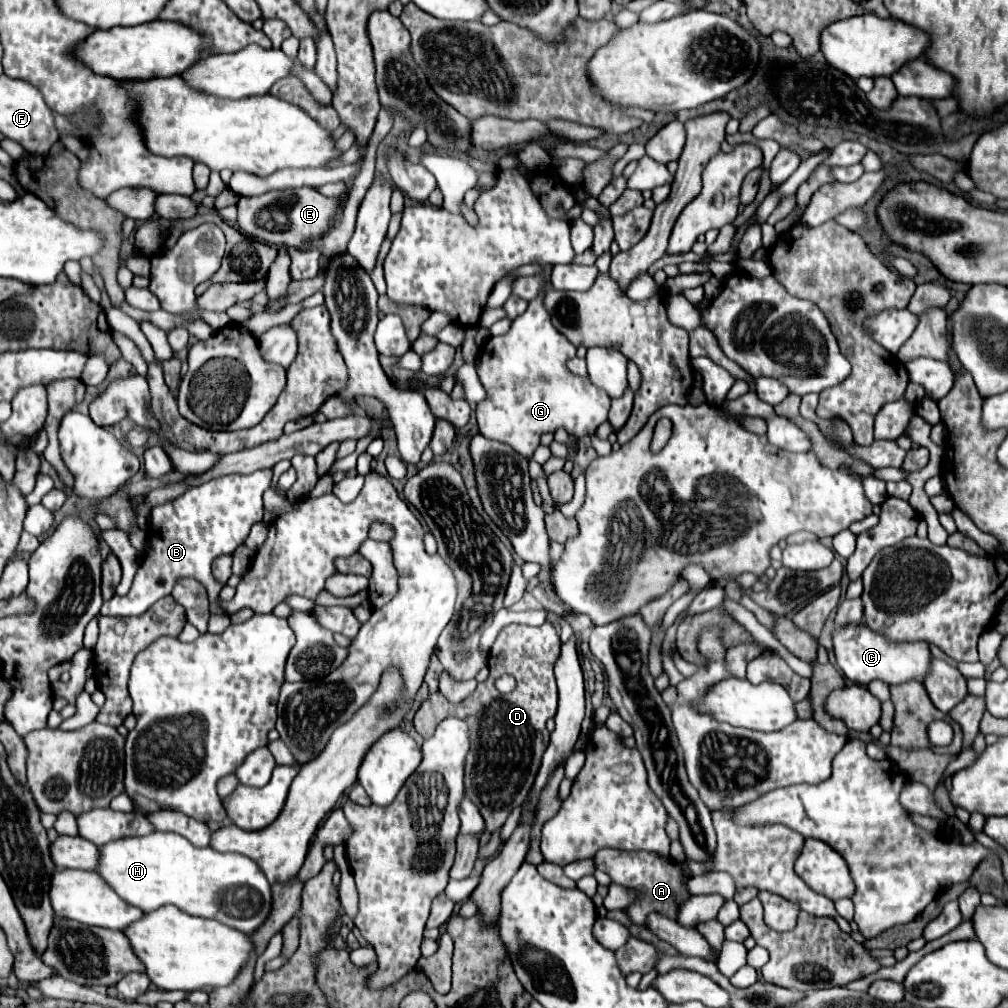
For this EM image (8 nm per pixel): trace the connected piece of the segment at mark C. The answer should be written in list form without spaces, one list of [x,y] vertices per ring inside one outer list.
[[[851,624],[851,626],[835,626],[833,632],[833,646],[835,658],[841,672],[855,684],[867,686],[871,680],[883,680],[891,686],[901,682],[925,682],[929,674],[931,650],[929,642],[889,642],[879,632],[869,630],[865,624]]]

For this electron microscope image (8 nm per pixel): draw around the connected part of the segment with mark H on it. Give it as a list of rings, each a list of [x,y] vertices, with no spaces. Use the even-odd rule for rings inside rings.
[[[153,832],[143,838],[119,838],[117,842],[107,842],[99,846],[101,862],[97,866],[97,874],[101,874],[103,882],[111,886],[125,902],[151,912],[165,904],[175,904],[179,910],[201,916],[201,918],[215,918],[221,924],[237,928],[241,932],[257,930],[269,916],[271,910],[271,890],[267,878],[261,874],[259,866],[243,854],[221,854],[213,848],[197,848],[189,840],[181,838],[179,834],[169,832]]]

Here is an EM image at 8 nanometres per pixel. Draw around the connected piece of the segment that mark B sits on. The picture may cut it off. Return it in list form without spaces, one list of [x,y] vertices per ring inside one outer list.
[[[257,470],[257,472],[247,474],[247,476],[229,474],[229,476],[221,476],[217,480],[211,480],[207,484],[201,484],[197,488],[191,488],[185,494],[181,494],[179,498],[175,498],[175,500],[171,500],[163,506],[155,506],[153,512],[151,512],[151,536],[159,538],[159,540],[151,540],[151,550],[141,560],[141,566],[139,566],[139,570],[133,578],[131,590],[123,598],[117,598],[117,594],[115,594],[111,600],[103,602],[101,614],[103,616],[123,616],[123,618],[139,616],[153,602],[171,594],[171,588],[173,588],[177,576],[189,576],[189,578],[199,580],[205,586],[205,590],[209,594],[209,600],[215,602],[223,584],[213,578],[211,564],[217,556],[231,554],[237,546],[241,546],[245,542],[251,526],[263,520],[263,500],[261,498],[263,498],[263,492],[271,486],[271,478],[273,478],[271,470]]]

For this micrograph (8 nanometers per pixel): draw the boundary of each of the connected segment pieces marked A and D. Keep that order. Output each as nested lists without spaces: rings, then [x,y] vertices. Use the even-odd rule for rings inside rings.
[[[603,848],[595,854],[593,860],[597,864],[597,870],[603,870],[605,874],[609,874],[613,884],[621,884],[629,890],[639,892],[639,896],[633,900],[633,904],[629,904],[623,910],[627,914],[627,918],[637,926],[645,926],[647,916],[653,912],[667,916],[671,920],[677,920],[677,908],[681,906],[681,902],[685,902],[691,896],[687,892],[689,878],[683,874],[683,868],[681,868],[681,876],[679,876],[679,864],[671,858],[661,858],[659,854],[651,854],[645,850],[625,852],[625,850],[615,850],[615,848]]]
[[[545,622],[543,626],[523,626],[523,624],[509,624],[505,626],[491,652],[489,652],[489,678],[485,682],[479,682],[475,692],[467,696],[467,700],[449,706],[445,712],[445,698],[441,696],[441,692],[433,692],[429,694],[429,698],[421,704],[421,708],[415,714],[415,728],[423,738],[433,736],[437,724],[449,716],[461,718],[465,722],[469,722],[469,754],[465,758],[465,794],[469,794],[469,800],[479,808],[485,824],[487,824],[487,832],[495,832],[497,828],[501,828],[511,812],[511,808],[521,806],[535,782],[535,772],[541,766],[541,756],[549,744],[549,732],[545,730],[545,722],[549,718],[555,716],[557,710],[557,686],[555,686],[555,676],[553,676],[553,666],[555,660],[559,658],[559,646],[561,640],[553,628],[553,624]],[[501,674],[511,674],[517,680],[517,688],[509,694],[501,694],[497,692],[497,688],[493,686],[493,680],[499,678]]]

